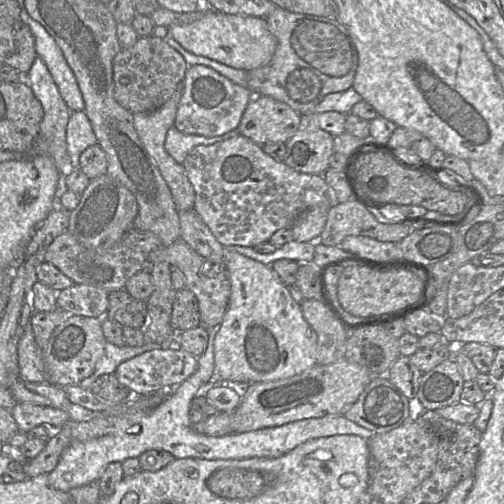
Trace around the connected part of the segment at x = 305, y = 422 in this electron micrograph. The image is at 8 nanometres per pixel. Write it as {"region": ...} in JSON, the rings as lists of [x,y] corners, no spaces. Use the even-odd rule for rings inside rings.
{"region":[[[207,329],[207,331],[209,335],[208,344],[204,353],[200,357],[198,357],[198,368],[193,375],[191,375],[188,379],[179,384],[158,407],[147,413],[141,419],[140,424],[130,427],[127,430],[127,434],[108,434],[87,441],[73,441],[72,443],[70,443],[62,452],[57,466],[47,475],[50,485],[57,490],[69,492],[74,488],[98,480],[101,473],[104,471],[108,464],[113,462],[122,463],[128,458],[138,458],[142,453],[149,450],[165,450],[171,453],[175,457],[175,459],[197,458],[206,460],[228,460],[249,458],[278,458],[312,439],[349,434],[357,435],[367,441],[373,435],[375,435],[373,431],[359,426],[351,420],[348,420],[342,414],[327,415],[321,418],[308,418],[287,423],[281,426],[262,428],[245,433],[230,433],[221,437],[206,436],[196,432],[193,428],[193,424],[189,419],[189,411],[191,409],[192,400],[195,396],[204,391],[204,389],[206,389],[208,386],[210,386],[211,384],[215,384],[214,380],[216,379],[214,361],[214,339],[217,330]]]}

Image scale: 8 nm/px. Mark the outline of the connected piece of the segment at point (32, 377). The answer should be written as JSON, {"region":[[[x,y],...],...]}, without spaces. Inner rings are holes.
{"region":[[[29,323],[18,343],[20,379],[28,382],[46,382],[42,351],[37,345]]]}

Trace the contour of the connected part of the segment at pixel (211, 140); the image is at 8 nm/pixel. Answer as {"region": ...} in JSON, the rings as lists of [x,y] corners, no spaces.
{"region":[[[172,127],[166,135],[165,149],[176,162],[182,164],[193,148],[201,145],[212,145],[239,135],[238,129],[235,129],[220,136],[205,137],[185,134]]]}

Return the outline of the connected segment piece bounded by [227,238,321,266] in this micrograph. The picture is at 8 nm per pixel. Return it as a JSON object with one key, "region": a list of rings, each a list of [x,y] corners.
{"region":[[[319,238],[313,242],[297,242],[292,239],[290,242],[278,247],[275,252],[270,254],[258,253],[253,249],[253,247],[236,245],[227,248],[267,266],[270,266],[273,262],[279,259],[293,260],[301,265],[312,264],[315,250],[314,246],[316,244],[321,244]]]}

